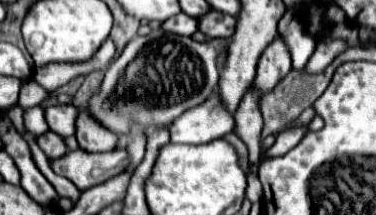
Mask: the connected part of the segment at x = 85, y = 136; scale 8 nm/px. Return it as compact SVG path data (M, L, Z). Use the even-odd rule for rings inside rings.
M89 109L79 111L75 127L77 127L75 137L83 151L101 153L101 151L113 151L117 147L117 135L105 129L101 123L97 123L97 119L93 119Z

